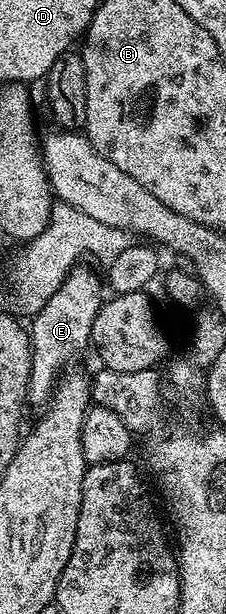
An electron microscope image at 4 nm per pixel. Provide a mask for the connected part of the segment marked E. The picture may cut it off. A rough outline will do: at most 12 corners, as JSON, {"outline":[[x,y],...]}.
{"outline":[[79,263],[30,321],[27,404],[92,340],[102,277]]}

